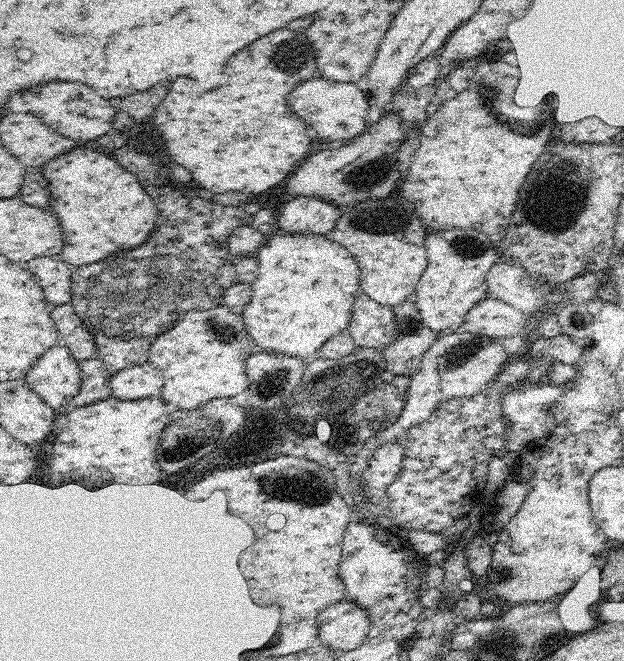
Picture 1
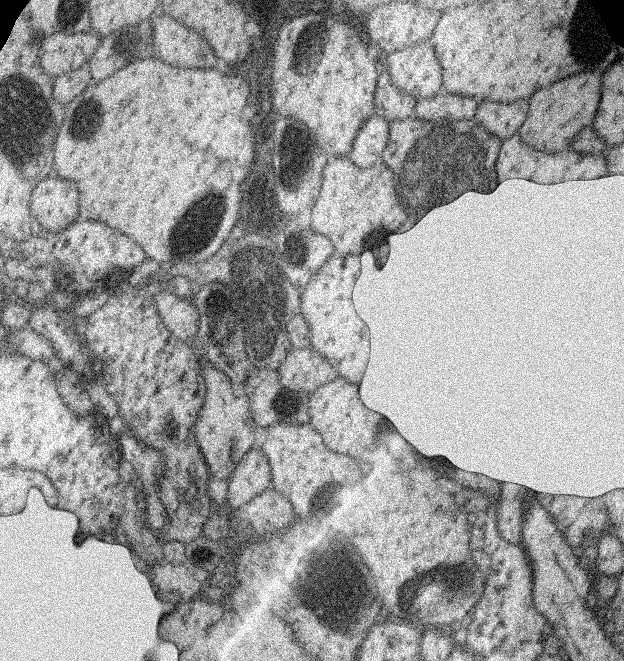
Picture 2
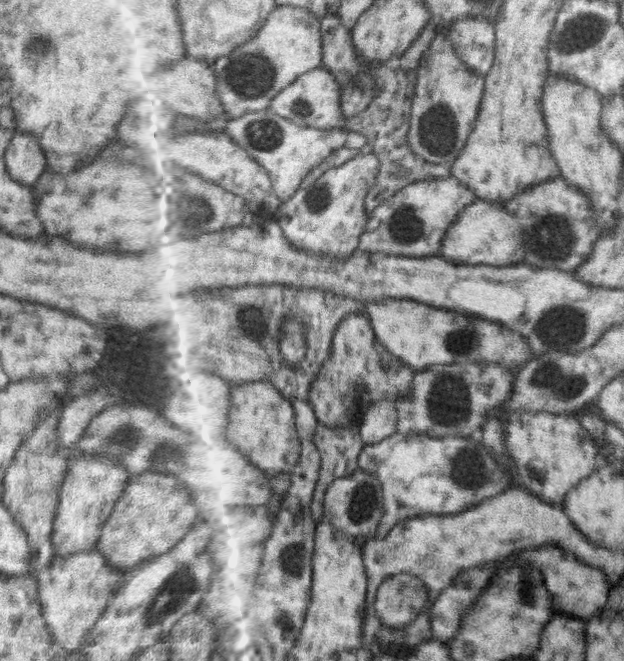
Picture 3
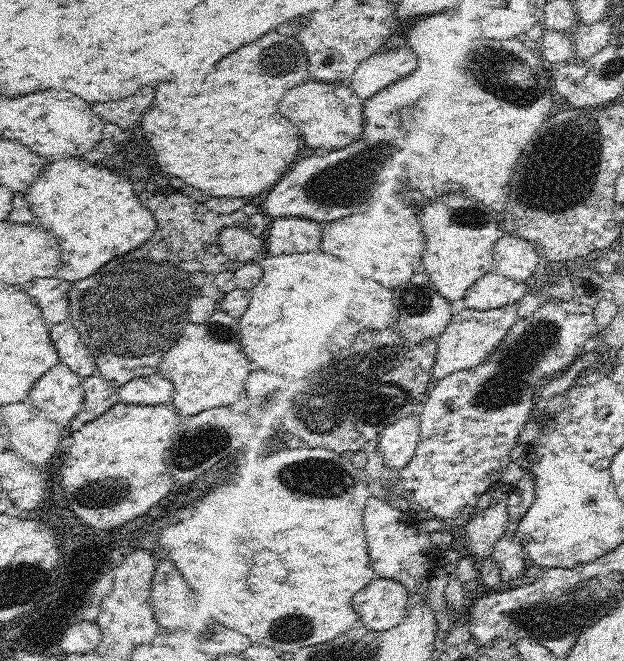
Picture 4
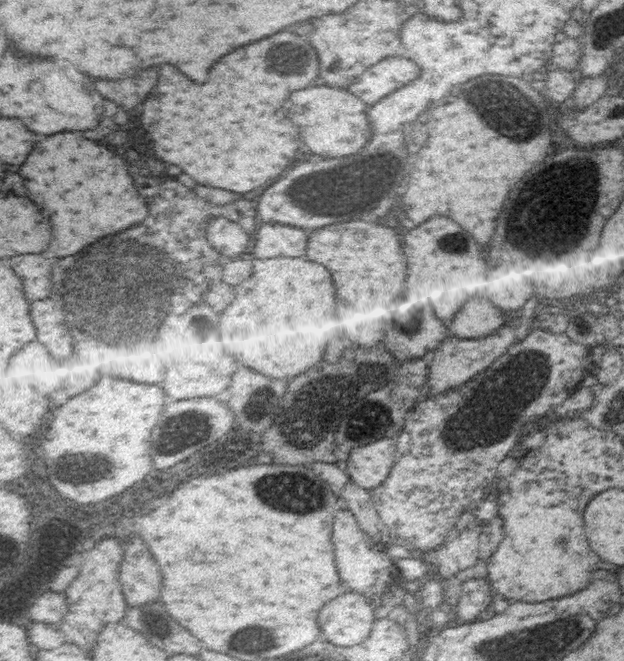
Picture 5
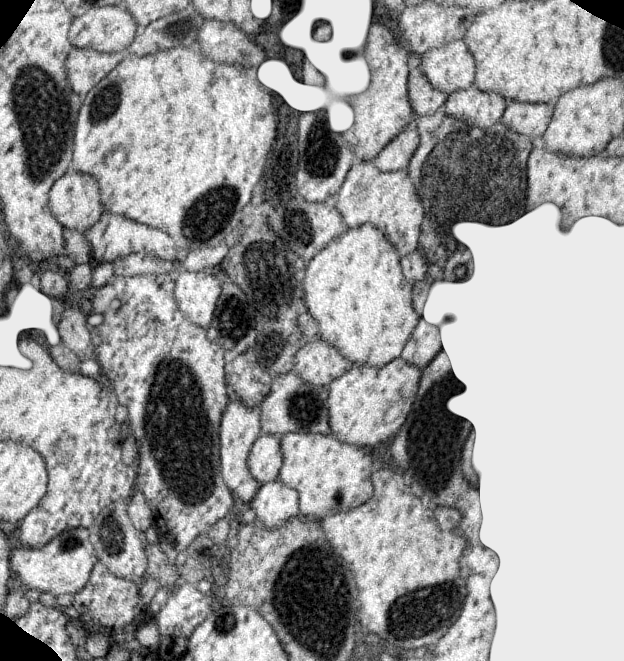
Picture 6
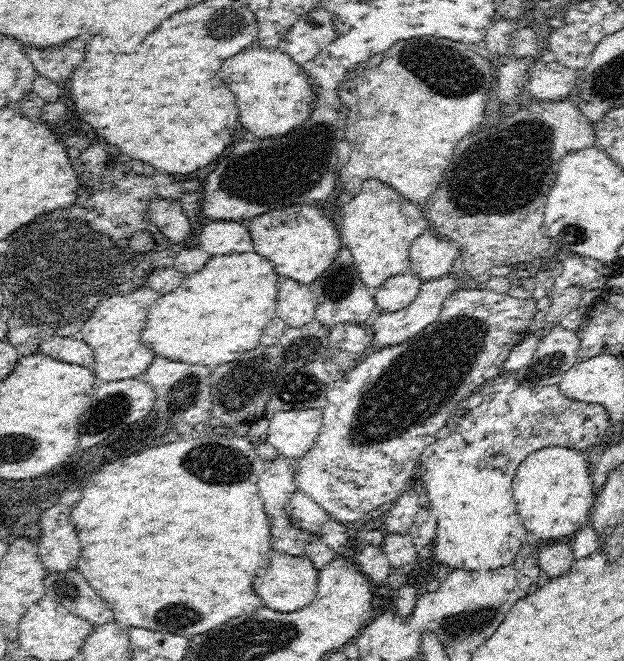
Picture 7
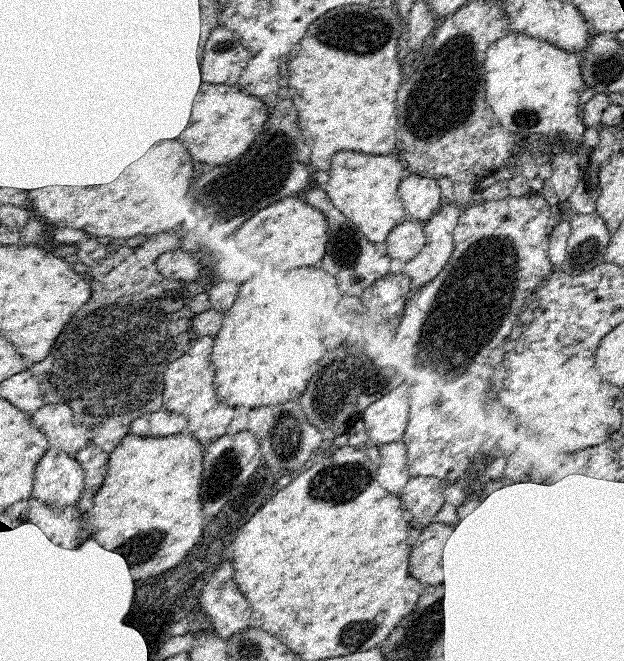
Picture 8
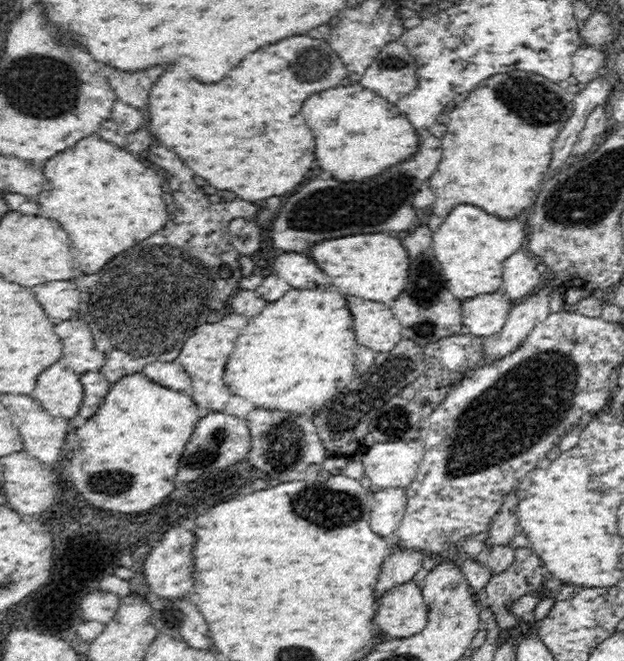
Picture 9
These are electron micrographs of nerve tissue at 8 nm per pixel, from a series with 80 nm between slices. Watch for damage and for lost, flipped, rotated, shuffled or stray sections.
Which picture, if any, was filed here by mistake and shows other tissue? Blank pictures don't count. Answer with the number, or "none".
3

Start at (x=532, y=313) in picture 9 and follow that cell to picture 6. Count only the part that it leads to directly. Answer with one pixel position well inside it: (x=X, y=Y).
(x=239, y=426)

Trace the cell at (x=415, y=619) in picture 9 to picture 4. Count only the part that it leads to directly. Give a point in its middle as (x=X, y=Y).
(x=382, y=606)

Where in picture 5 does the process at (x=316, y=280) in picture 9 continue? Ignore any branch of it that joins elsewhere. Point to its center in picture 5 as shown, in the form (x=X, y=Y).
(x=271, y=240)

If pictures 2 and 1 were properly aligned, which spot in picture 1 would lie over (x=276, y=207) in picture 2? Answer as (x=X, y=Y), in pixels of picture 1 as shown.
(x=241, y=427)

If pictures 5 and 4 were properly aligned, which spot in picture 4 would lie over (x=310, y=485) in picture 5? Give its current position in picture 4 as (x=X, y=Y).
(x=336, y=469)

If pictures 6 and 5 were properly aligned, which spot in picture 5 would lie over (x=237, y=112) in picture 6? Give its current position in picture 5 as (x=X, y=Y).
(x=191, y=523)

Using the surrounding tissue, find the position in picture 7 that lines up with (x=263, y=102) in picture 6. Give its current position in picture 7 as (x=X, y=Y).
(x=93, y=488)

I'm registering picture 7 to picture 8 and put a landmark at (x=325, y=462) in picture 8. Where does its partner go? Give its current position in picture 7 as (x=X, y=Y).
(x=211, y=437)

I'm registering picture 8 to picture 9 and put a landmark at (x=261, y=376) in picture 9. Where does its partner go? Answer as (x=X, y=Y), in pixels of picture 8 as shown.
(x=246, y=384)

